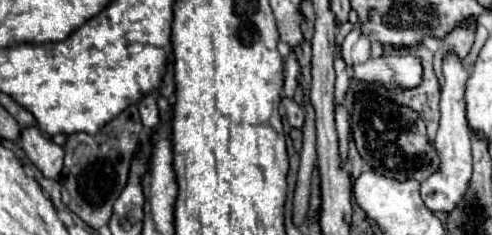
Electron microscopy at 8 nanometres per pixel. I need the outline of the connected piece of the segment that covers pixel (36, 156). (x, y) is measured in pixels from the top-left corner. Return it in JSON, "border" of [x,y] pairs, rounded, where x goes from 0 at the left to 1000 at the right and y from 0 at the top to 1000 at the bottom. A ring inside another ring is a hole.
{"border":[[[59,540],[43,557],[43,609],[51,660],[67,685],[67,702],[96,753],[116,762],[128,719],[128,634],[108,600],[96,600],[75,540]]]}

